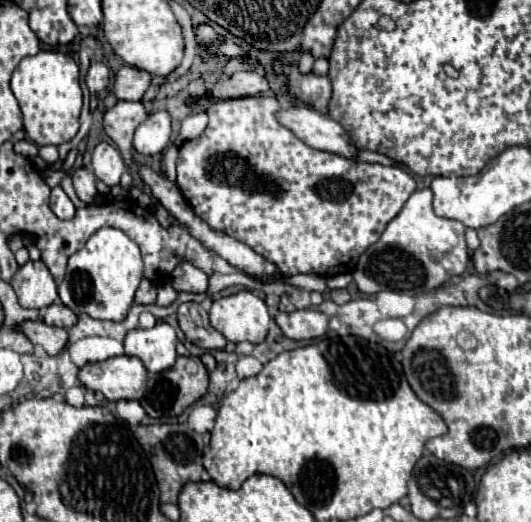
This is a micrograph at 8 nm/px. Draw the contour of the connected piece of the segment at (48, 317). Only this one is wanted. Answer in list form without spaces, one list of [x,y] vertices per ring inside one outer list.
[[[53,303],[53,305],[47,307],[47,311],[43,315],[43,321],[47,325],[69,329],[69,327],[73,327],[77,323],[77,315],[69,307],[65,307],[63,303]]]

